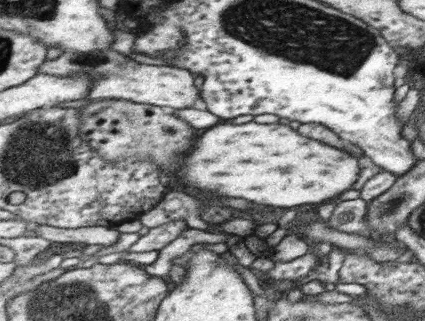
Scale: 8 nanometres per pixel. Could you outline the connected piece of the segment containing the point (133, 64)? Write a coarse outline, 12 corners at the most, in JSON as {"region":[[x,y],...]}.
{"region":[[112,47],[37,67],[91,75],[88,99],[176,111],[201,95],[186,68],[140,64]]}

